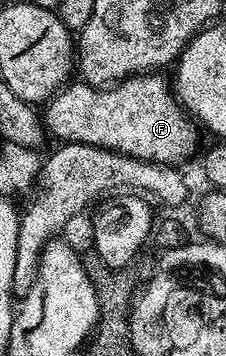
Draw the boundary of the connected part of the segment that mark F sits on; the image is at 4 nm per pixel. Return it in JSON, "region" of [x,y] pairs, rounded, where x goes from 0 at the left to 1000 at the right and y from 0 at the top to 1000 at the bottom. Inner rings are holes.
{"region":[[[593,208],[473,247],[323,228],[190,301],[195,362],[283,404],[398,404],[633,455],[704,455],[712,466],[801,461],[867,421],[876,354],[796,295],[748,222],[739,230],[717,211]]]}

